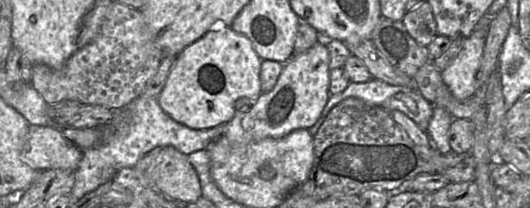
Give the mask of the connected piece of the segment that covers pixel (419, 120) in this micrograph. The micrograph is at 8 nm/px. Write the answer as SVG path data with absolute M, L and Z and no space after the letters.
M372 79L365 83L350 83L340 94L331 95L322 112L327 117L330 111L347 98L355 97L364 102L381 106L387 111L398 110L407 115L419 128L426 132L433 114L433 105L411 87L393 86Z

